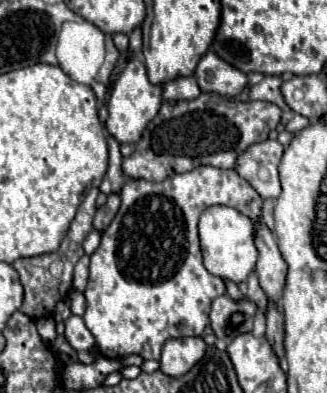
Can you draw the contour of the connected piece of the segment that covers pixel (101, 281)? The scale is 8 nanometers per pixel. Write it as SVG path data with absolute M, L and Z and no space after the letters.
M200 165L188 173L168 177L160 183L130 179L124 183L122 205L114 221L104 229L102 243L90 257L90 279L86 285L86 313L84 323L96 337L96 349L110 357L122 359L126 355L140 355L142 359L160 359L164 341L172 337L202 335L208 325L208 313L214 297L226 293L224 281L210 275L202 265L198 217L210 205L230 205L250 219L260 217L262 197L234 171Z

